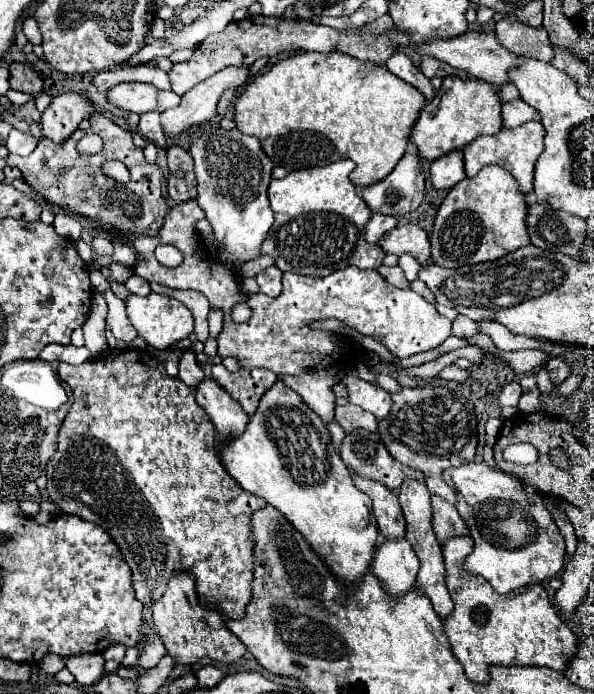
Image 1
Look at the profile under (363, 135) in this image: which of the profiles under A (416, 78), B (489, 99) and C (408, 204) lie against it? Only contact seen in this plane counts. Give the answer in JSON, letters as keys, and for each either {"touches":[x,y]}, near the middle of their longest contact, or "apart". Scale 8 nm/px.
{"A":{"touches":[406,82]},"B":{"touches":[416,120]},"C":{"touches":[387,174]}}

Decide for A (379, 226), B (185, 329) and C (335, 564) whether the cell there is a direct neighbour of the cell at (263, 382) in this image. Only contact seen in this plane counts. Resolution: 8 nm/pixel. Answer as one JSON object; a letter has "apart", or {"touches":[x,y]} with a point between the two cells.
{"A":"apart","B":"apart","C":{"touches":[260,398]}}

